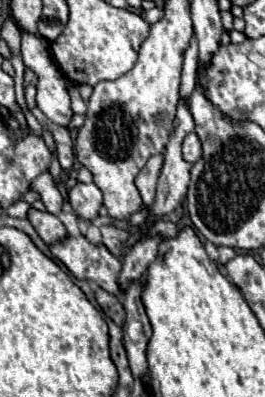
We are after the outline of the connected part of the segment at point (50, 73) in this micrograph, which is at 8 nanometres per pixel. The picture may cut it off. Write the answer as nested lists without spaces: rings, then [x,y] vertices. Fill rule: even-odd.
[[[24,31],[22,33],[22,59],[24,59],[24,65],[38,75],[38,87],[36,87],[38,109],[52,123],[68,127],[74,113],[70,107],[66,77],[62,75],[62,69],[58,69],[58,63],[54,61],[54,55],[50,53],[50,47],[46,45],[46,41]]]

